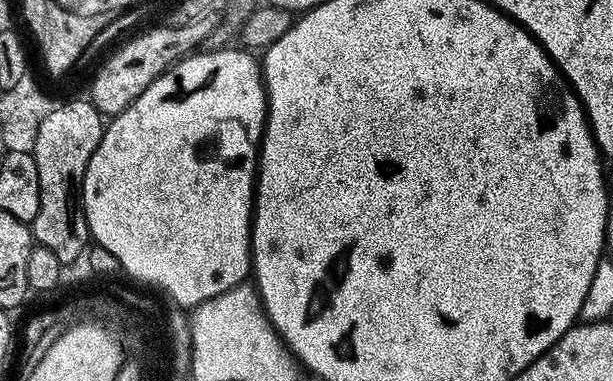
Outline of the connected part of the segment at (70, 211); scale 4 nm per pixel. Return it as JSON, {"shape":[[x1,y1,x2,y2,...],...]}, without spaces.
{"shape":[[88,97,64,101,60,109,41,121,34,150,38,185,41,186,41,203,38,205,37,216,30,224,30,230,39,246,53,249,69,247,76,251,83,245,84,238,89,238,82,188,90,157,94,157,104,136,104,129,100,110]]}

